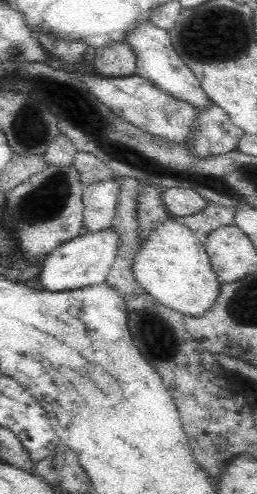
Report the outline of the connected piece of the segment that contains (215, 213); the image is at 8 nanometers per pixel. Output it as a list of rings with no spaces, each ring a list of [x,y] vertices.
[[[208,201],[200,212],[173,217],[173,219],[185,224],[194,233],[194,236],[204,243],[213,230],[234,223],[234,209]]]

